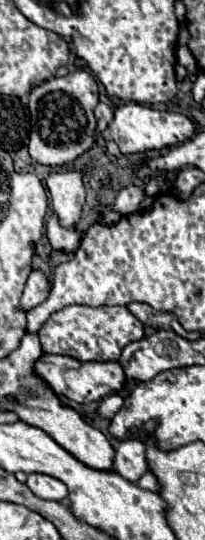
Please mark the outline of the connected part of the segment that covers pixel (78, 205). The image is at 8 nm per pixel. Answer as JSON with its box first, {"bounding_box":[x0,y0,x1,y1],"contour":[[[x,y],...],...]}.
{"bounding_box":[46,168,86,228],"contour":[[[62,168],[50,172],[46,186],[50,190],[52,210],[56,212],[64,228],[74,228],[82,216],[82,206],[86,204],[86,192],[82,186],[84,168]]]}

